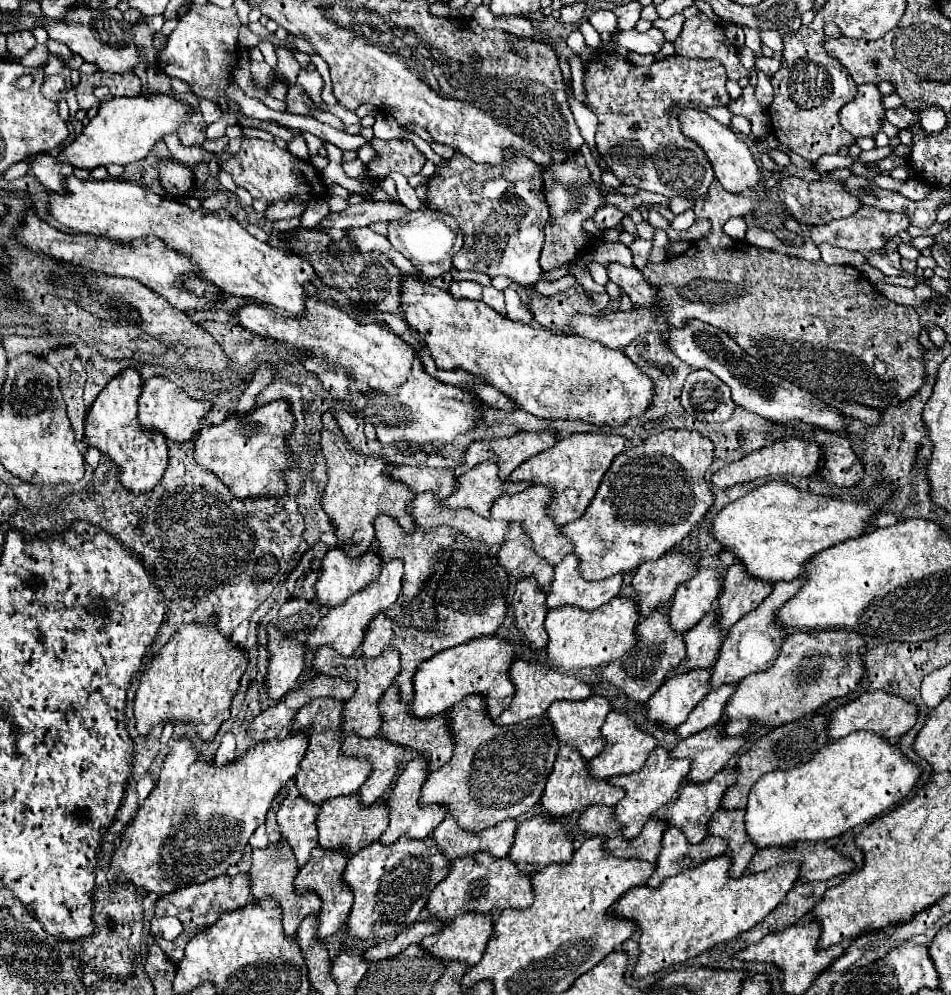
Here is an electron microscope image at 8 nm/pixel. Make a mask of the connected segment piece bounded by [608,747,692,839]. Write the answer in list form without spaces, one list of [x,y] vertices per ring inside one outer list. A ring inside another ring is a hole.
[[[656,747],[652,751],[652,755],[648,757],[646,765],[640,771],[634,771],[630,775],[620,775],[620,777],[612,777],[608,779],[610,785],[622,787],[626,791],[626,797],[616,805],[616,819],[620,821],[620,825],[624,827],[624,837],[626,839],[634,839],[640,835],[644,823],[666,803],[672,803],[678,795],[678,787],[680,783],[686,779],[686,775],[690,773],[690,761],[688,759],[676,759],[670,755],[670,749],[666,747]]]

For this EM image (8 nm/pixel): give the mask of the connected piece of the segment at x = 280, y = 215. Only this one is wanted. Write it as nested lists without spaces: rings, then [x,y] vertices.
[[[276,201],[268,211],[266,211],[266,219],[276,221],[276,219],[288,219],[294,215],[304,213],[306,205],[302,205],[300,201]]]

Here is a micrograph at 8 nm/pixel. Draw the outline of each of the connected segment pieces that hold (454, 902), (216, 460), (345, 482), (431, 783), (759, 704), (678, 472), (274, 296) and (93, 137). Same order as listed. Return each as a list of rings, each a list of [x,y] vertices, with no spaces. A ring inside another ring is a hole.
[[[472,853],[470,857],[460,857],[452,863],[448,877],[430,893],[428,909],[434,917],[450,923],[454,917],[478,911],[478,913],[492,913],[494,917],[500,915],[502,909],[526,909],[534,903],[532,891],[532,873],[518,873],[518,865],[510,861],[510,857],[490,857],[490,853]]]
[[[280,399],[246,413],[228,415],[220,425],[210,425],[196,439],[196,461],[212,469],[236,497],[282,497],[286,495],[284,473],[294,469],[286,437],[294,429],[290,403]]]
[[[326,417],[322,421],[322,447],[332,445],[332,453],[324,451],[326,463],[328,463],[328,485],[324,493],[324,511],[330,515],[332,523],[338,527],[338,545],[344,547],[344,551],[350,557],[360,557],[372,547],[374,539],[374,519],[380,513],[388,513],[400,521],[400,525],[406,531],[412,531],[414,517],[408,517],[406,505],[414,501],[414,493],[400,485],[400,481],[394,481],[388,475],[388,465],[382,461],[382,457],[366,457],[358,453],[356,449],[350,449],[350,443],[342,435],[338,421],[334,417]],[[378,477],[380,477],[380,491],[378,491]]]
[[[472,693],[470,697],[456,703],[448,717],[452,719],[450,729],[454,735],[454,757],[442,765],[438,771],[430,773],[428,781],[422,787],[422,805],[430,803],[444,803],[450,813],[456,817],[458,825],[466,831],[484,831],[498,821],[504,819],[522,819],[542,797],[544,785],[548,775],[552,773],[556,753],[560,747],[560,741],[554,733],[554,727],[550,725],[548,717],[536,717],[526,719],[514,725],[496,725],[494,719],[486,717],[486,701],[484,697],[478,697],[478,693]]]
[[[808,629],[796,631],[786,637],[778,661],[762,671],[744,677],[736,693],[724,707],[726,733],[730,737],[744,733],[752,721],[758,727],[780,727],[800,717],[812,715],[824,703],[856,691],[858,681],[864,677],[862,649],[864,639],[846,629]]]
[[[686,429],[660,431],[620,453],[584,515],[562,527],[562,533],[574,543],[574,555],[580,557],[582,577],[598,581],[626,573],[680,545],[714,503],[714,493],[704,481],[712,459],[714,443]]]
[[[70,175],[66,177],[66,187],[70,195],[50,193],[50,213],[56,221],[76,233],[106,237],[118,245],[150,235],[160,237],[168,247],[190,255],[202,269],[202,277],[224,289],[228,295],[252,297],[292,315],[304,311],[306,289],[302,283],[316,279],[312,265],[290,249],[260,243],[226,209],[190,211],[176,199],[164,199],[136,183],[116,179],[82,181]]]
[[[140,95],[114,97],[100,105],[98,115],[90,119],[90,123],[76,137],[76,141],[70,147],[66,147],[56,159],[88,171],[106,165],[128,165],[140,161],[148,155],[148,151],[152,151],[158,139],[162,139],[164,135],[176,131],[182,123],[186,123],[190,113],[192,109],[188,105],[164,95],[150,95],[148,99]]]

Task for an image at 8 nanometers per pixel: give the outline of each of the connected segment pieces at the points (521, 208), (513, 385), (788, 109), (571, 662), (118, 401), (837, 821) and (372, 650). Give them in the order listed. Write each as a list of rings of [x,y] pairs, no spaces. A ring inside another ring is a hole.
[[[506,151],[506,163],[480,165],[462,153],[454,153],[452,159],[436,165],[436,173],[428,181],[426,205],[432,211],[454,215],[460,223],[464,245],[454,255],[454,269],[478,271],[490,277],[504,275],[514,279],[524,291],[540,281],[538,257],[544,245],[544,225],[550,215],[542,173],[534,161]]]
[[[406,275],[402,279],[402,311],[412,329],[416,329],[436,365],[446,371],[464,369],[474,377],[480,377],[484,383],[496,387],[500,393],[510,397],[520,409],[534,417],[542,419],[582,419],[596,427],[620,427],[632,415],[642,415],[652,397],[652,381],[618,349],[604,347],[602,343],[574,337],[558,335],[548,329],[530,327],[516,323],[486,307],[482,301],[456,301],[448,291],[440,291],[430,283],[424,283],[416,275]]]
[[[802,25],[796,33],[782,37],[782,41],[782,63],[778,73],[770,77],[774,101],[768,107],[770,127],[778,141],[808,161],[818,161],[822,155],[838,153],[844,145],[854,145],[856,139],[842,129],[838,113],[856,97],[856,83],[840,61],[826,55],[822,45],[824,29]]]
[[[614,597],[604,607],[594,611],[584,611],[574,605],[560,605],[558,609],[548,609],[546,631],[548,631],[548,661],[564,669],[586,669],[608,665],[628,653],[638,635],[634,633],[640,621],[638,603],[630,597]]]
[[[126,367],[122,373],[118,373],[94,399],[86,417],[86,437],[82,441],[82,445],[96,447],[120,467],[118,479],[132,493],[150,491],[156,487],[168,463],[166,437],[162,437],[162,433],[146,433],[146,429],[138,425],[138,397],[142,385],[144,381],[138,369]]]
[[[872,731],[850,733],[834,743],[826,743],[808,763],[786,771],[772,771],[758,779],[746,805],[746,833],[758,849],[772,845],[782,847],[794,841],[822,841],[840,837],[856,825],[878,817],[888,807],[900,803],[906,795],[910,795],[914,785],[920,781],[920,775],[922,767],[910,761],[896,743],[890,743],[886,737]]]
[[[460,533],[454,545],[442,551],[444,573],[434,591],[434,617],[416,619],[416,625],[400,625],[398,621],[380,613],[370,623],[366,639],[362,643],[362,653],[364,657],[378,657],[388,645],[400,649],[402,671],[396,677],[396,683],[400,687],[400,697],[406,705],[414,697],[412,677],[422,661],[428,661],[444,649],[466,643],[468,639],[492,635],[502,625],[506,617],[508,591],[512,589],[514,581],[502,569],[502,565],[498,565],[498,549],[500,547],[488,547],[480,541],[470,541],[464,533]]]

